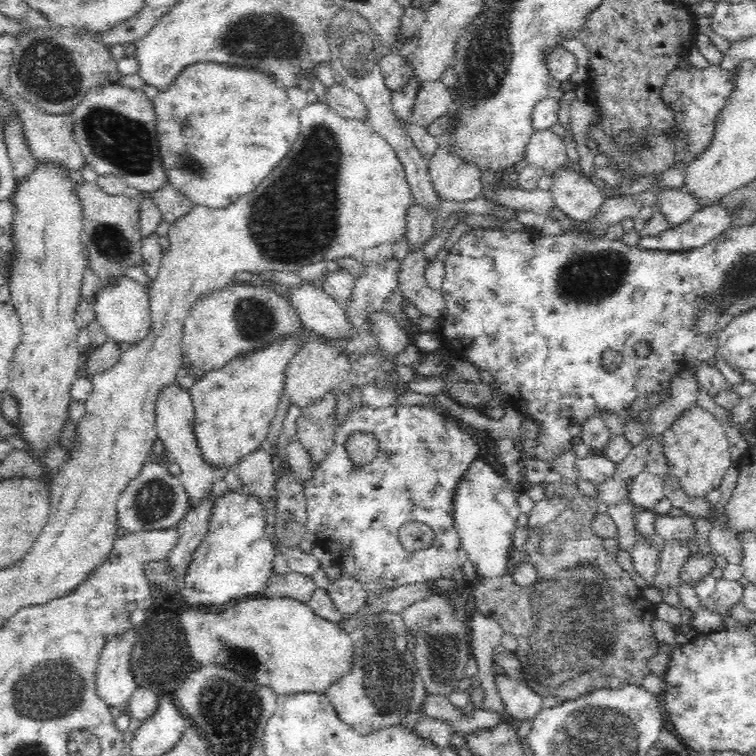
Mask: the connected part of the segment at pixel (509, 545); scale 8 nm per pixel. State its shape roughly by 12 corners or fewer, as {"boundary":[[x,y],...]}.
{"boundary":[[478,458],[456,528],[479,579],[512,566],[521,490]]}

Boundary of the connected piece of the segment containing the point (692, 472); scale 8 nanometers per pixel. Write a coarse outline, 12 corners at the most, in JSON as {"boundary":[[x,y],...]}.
{"boundary":[[696,406],[662,433],[669,472],[705,499],[734,465],[724,428]]}

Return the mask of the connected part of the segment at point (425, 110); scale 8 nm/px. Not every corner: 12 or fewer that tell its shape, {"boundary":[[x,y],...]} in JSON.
{"boundary":[[442,77],[416,86],[410,121],[426,128],[451,108]]}

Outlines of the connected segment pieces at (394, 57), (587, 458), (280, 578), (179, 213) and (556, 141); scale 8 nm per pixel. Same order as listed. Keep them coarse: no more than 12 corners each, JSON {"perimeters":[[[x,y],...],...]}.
{"perimeters":[[[386,52],[382,72],[391,91],[408,86],[415,64],[399,52]],[[581,449],[574,458],[577,480],[596,486],[617,464],[604,454]],[[273,572],[262,599],[308,603],[316,583],[301,572]],[[166,183],[145,196],[152,199],[166,222],[174,224],[194,205]],[[550,129],[537,130],[527,164],[548,171],[567,163],[566,144]]]}

